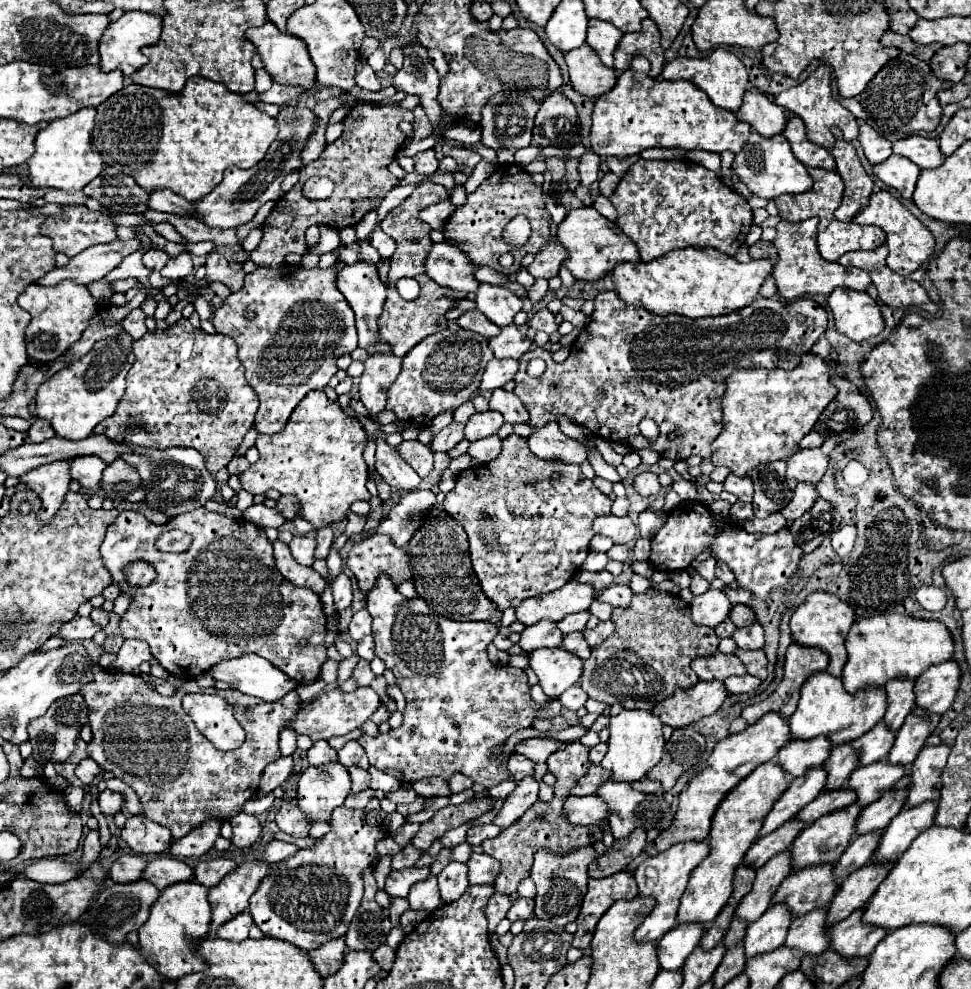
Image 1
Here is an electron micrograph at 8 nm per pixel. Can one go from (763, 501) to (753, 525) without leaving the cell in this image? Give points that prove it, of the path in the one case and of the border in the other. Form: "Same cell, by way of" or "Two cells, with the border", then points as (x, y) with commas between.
Two cells, with the border (754, 517), (763, 519), (769, 517), (772, 513), (780, 512)

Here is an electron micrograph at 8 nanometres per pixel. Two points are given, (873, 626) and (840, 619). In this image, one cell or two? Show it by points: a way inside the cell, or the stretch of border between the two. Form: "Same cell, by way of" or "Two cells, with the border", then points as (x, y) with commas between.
Two cells, with the border (841, 678), (844, 665), (847, 661), (847, 651), (845, 648), (846, 635), (848, 634), (850, 627), (855, 623), (856, 619)

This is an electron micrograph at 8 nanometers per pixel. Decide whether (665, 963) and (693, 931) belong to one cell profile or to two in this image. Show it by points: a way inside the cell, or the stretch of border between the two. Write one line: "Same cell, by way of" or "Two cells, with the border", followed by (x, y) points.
Same cell, by way of (670, 962)

